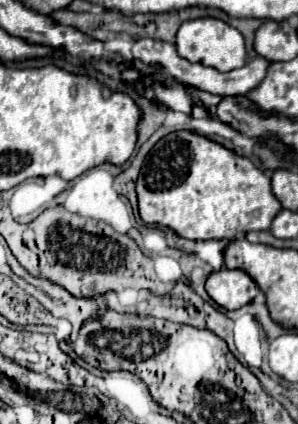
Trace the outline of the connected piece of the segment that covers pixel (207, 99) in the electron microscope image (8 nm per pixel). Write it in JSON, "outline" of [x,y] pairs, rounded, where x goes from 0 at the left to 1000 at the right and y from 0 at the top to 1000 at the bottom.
{"outline":[[[624,198],[624,208],[631,208],[631,217],[638,217],[644,226],[671,231],[671,236],[678,236],[678,245],[685,245],[685,250],[698,250],[698,255],[718,255],[718,250],[738,241],[738,231],[732,231],[732,226],[718,226],[718,222],[705,222],[705,217],[664,212],[664,208],[651,208],[651,203],[631,203],[631,198]]]}

